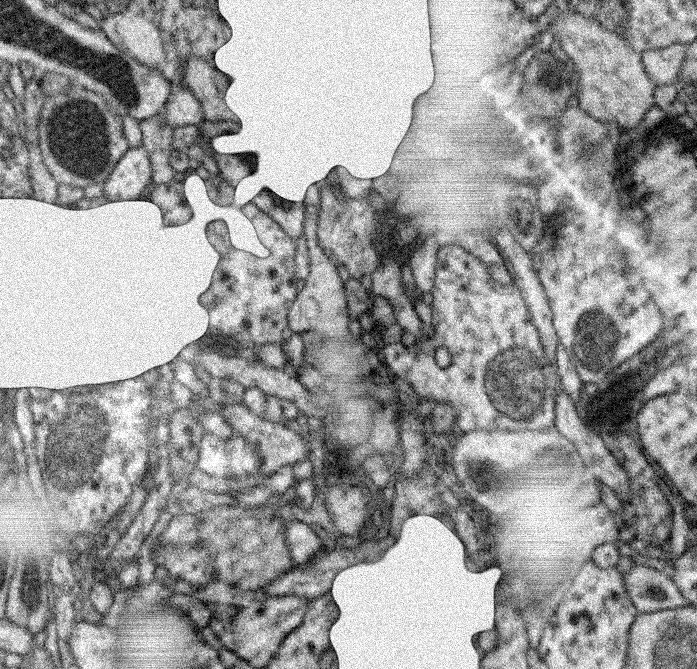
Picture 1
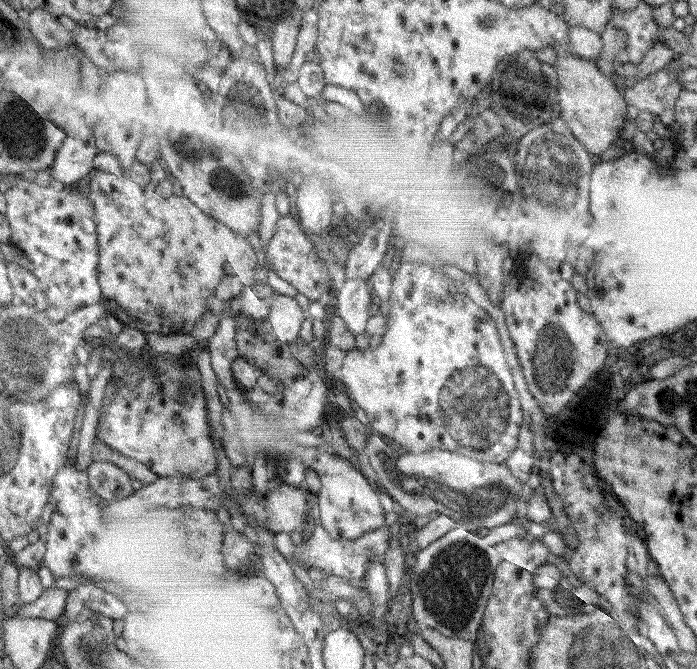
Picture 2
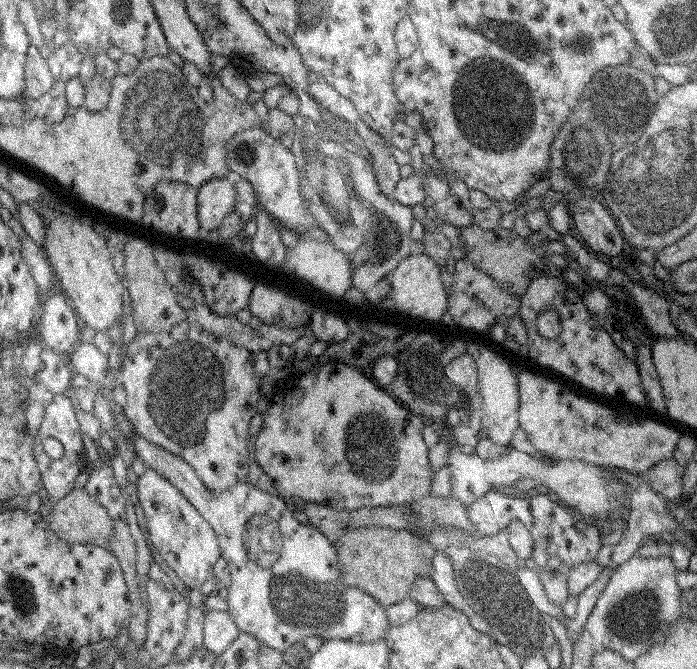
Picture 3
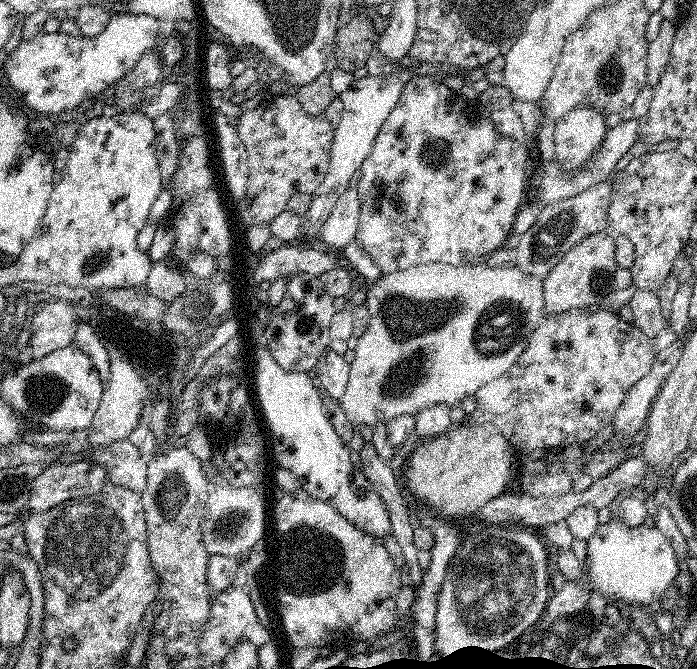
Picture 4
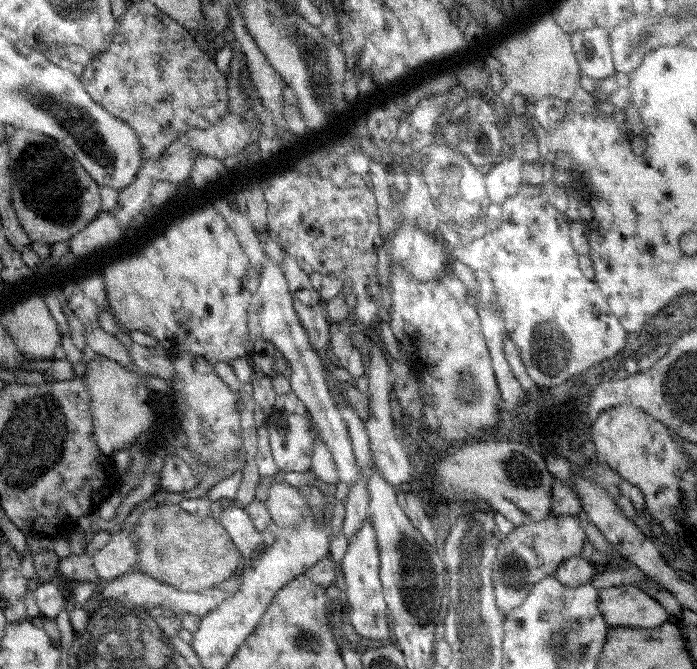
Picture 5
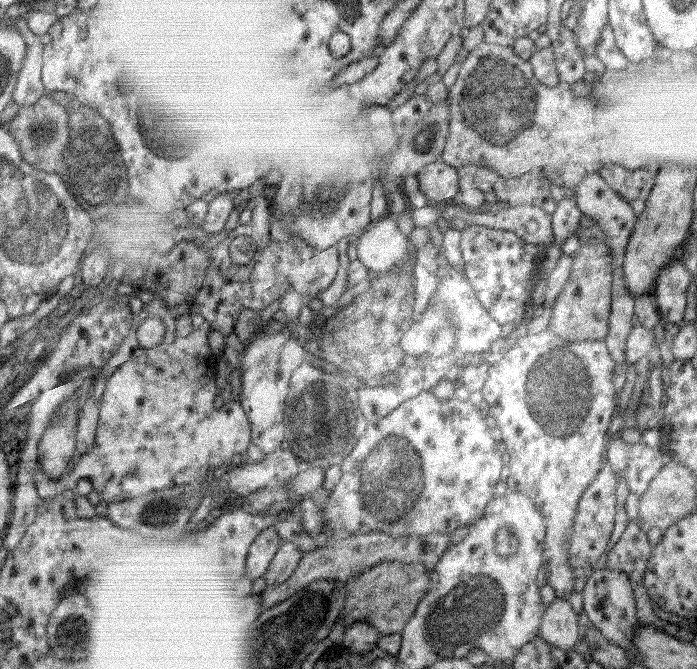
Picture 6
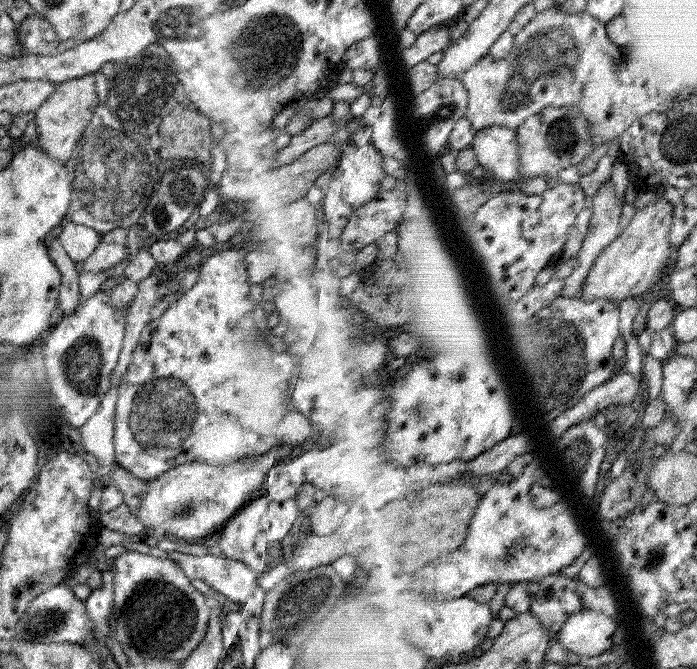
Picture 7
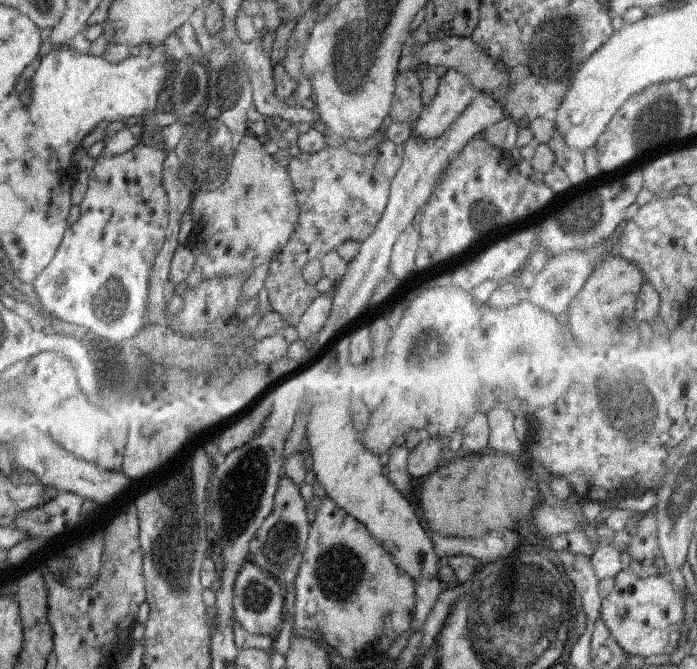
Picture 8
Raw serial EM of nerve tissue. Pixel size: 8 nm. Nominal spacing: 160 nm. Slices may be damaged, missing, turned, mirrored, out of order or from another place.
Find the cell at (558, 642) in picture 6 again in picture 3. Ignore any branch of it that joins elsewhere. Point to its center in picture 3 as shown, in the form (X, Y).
(219, 632)

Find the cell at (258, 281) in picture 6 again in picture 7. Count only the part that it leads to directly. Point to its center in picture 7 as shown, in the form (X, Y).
(358, 168)

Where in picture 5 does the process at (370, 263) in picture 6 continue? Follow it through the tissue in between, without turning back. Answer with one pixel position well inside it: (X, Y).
(171, 264)

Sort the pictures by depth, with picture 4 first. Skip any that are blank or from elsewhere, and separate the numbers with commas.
4, 8, 5, 1, 2, 7, 3, 6

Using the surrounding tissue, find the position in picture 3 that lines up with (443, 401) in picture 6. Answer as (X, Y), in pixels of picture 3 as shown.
(317, 375)

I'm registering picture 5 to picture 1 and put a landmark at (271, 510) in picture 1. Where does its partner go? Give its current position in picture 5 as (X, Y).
(235, 519)

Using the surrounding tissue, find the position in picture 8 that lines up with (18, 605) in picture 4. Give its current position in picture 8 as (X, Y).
(20, 597)

